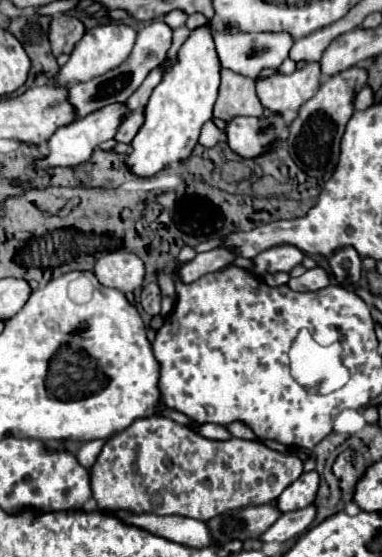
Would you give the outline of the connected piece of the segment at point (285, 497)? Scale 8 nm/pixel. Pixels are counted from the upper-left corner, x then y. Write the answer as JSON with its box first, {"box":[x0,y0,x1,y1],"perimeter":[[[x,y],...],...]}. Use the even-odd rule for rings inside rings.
{"box":[278,471,320,513],"perimeter":[[[316,471],[302,473],[278,497],[278,509],[282,513],[288,513],[288,511],[296,511],[296,509],[308,507],[314,501],[316,493],[318,493],[318,485],[320,485],[320,479],[318,479],[318,473]]]}

